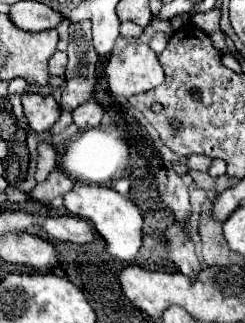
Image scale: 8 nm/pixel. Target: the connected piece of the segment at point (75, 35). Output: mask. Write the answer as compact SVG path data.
M78 21L70 25L70 43L66 53L68 53L66 87L62 91L60 105L66 111L74 111L76 105L92 97L96 83L98 55L92 47L90 21Z

